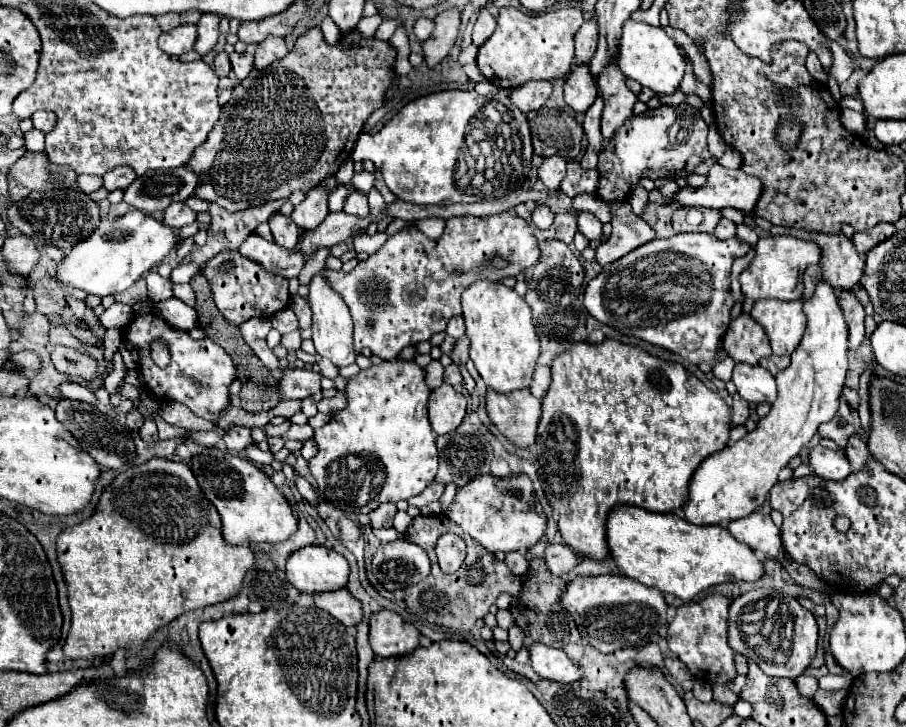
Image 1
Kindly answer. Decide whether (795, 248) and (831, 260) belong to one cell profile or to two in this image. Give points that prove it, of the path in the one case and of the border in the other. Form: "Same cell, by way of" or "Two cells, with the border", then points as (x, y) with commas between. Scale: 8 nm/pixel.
Two cells, with the border (770, 236), (791, 235), (813, 241), (818, 245), (821, 253), (818, 264), (809, 266), (803, 274), (803, 300)

